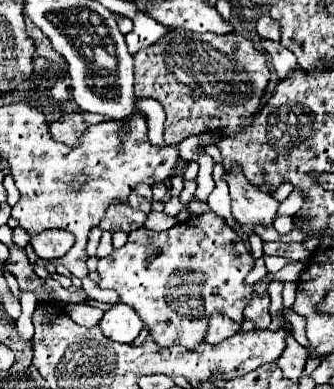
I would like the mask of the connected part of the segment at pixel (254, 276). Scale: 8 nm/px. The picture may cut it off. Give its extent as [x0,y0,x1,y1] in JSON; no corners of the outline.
[246,256,267,284]

